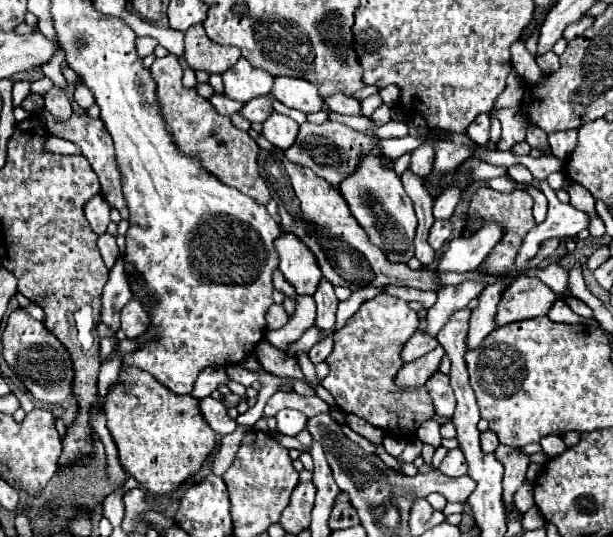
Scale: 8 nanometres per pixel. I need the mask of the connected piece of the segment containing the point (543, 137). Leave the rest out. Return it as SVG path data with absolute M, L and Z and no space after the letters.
M535 124L527 126L527 144L531 148L549 148L547 134L539 126L535 126Z

